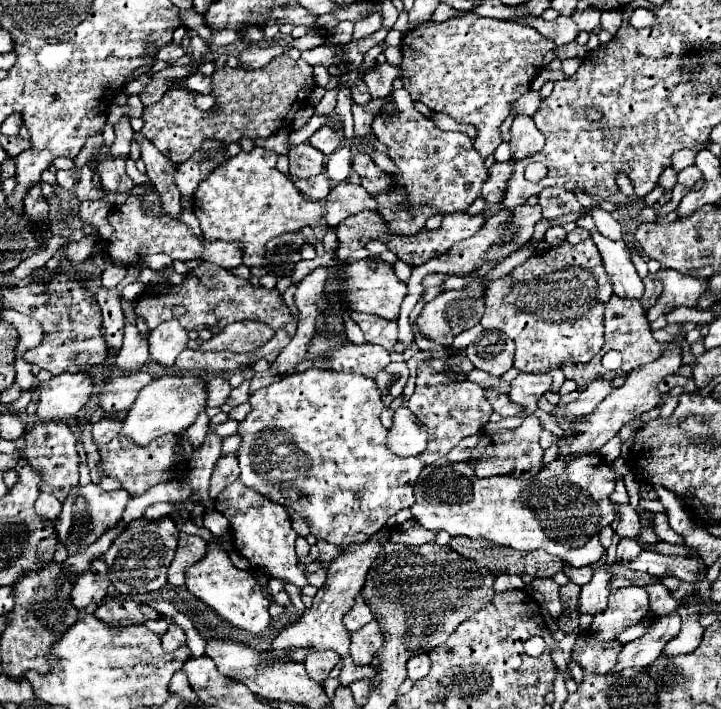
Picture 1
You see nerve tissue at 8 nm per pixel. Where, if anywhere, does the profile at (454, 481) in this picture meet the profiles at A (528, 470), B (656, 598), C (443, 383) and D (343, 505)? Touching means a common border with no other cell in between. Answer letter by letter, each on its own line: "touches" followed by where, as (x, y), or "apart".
A: touches (501, 475)
B: apart
C: touches (436, 460)
D: touches (414, 487)

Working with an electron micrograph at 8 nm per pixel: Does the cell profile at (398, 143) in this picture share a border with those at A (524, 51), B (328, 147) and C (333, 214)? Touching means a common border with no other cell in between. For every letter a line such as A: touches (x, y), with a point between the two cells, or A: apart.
A: touches (476, 150)
B: apart
C: touches (376, 204)

